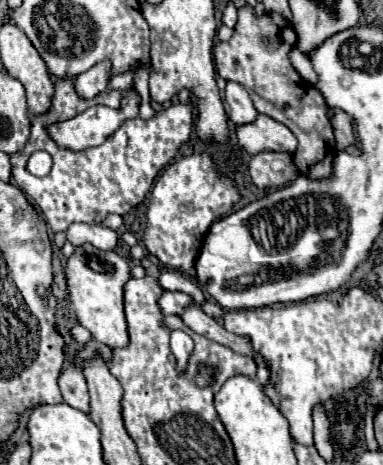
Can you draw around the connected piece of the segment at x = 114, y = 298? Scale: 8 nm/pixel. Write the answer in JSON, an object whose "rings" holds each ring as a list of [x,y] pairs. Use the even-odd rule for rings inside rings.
{"rings":[[[82,244],[68,258],[64,276],[66,276],[68,294],[70,294],[70,302],[74,306],[76,318],[86,330],[90,330],[92,338],[110,348],[126,346],[128,332],[126,332],[126,318],[124,318],[124,306],[122,306],[122,288],[130,278],[128,262],[116,252],[104,252],[104,250],[92,248],[92,244]]]}

